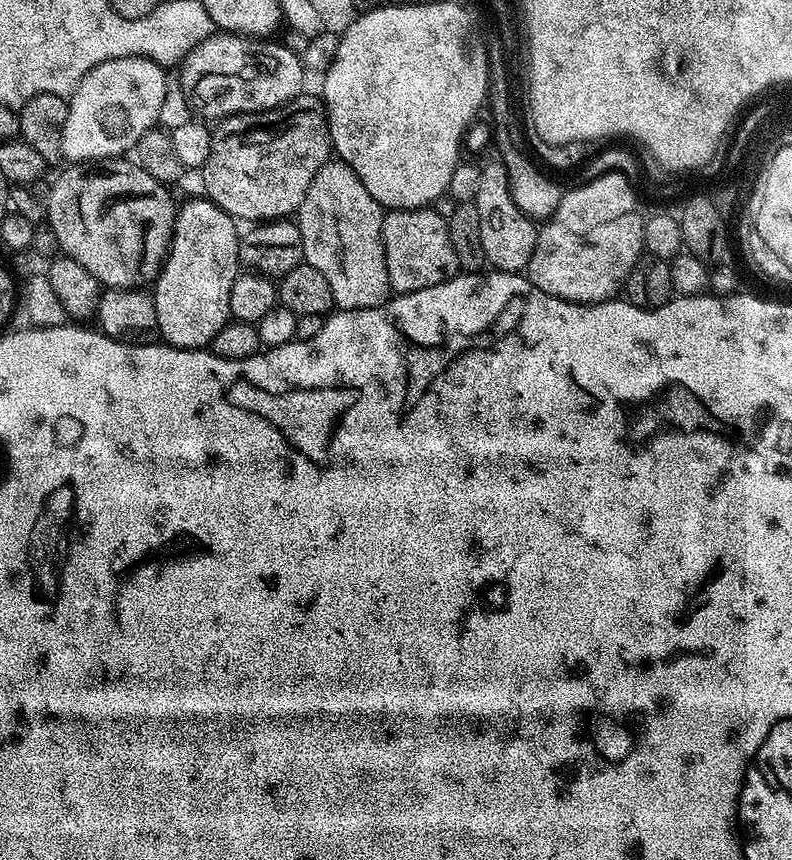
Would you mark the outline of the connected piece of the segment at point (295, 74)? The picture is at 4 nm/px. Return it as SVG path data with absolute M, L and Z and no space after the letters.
M213 34L207 36L197 48L192 49L192 51L184 57L182 63L179 65L178 71L180 71L180 88L184 91L184 96L188 99L189 106L197 112L193 113L195 113L197 117L203 118L205 121L219 122L223 120L225 116L235 116L241 112L271 112L273 110L278 110L283 104L288 104L294 97L301 95L301 93L305 91L304 77L306 77L306 71L301 57L297 55L296 52L295 54L292 53L284 44L272 43L276 42L265 42L260 38L249 38L247 36L237 36L235 34Z

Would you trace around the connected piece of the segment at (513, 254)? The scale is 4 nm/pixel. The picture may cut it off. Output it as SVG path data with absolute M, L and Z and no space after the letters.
M492 158L488 165L485 163L480 173L482 179L474 203L478 210L478 227L482 229L482 250L485 261L498 272L523 273L530 262L530 254L534 254L537 221L522 214L522 210L514 206L514 198L510 198L510 182L506 166L499 158Z

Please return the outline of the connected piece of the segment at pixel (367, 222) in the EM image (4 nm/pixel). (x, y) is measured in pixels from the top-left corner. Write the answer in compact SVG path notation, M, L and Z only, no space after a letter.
M329 158L320 167L318 174L314 174L314 182L310 182L306 190L306 198L302 198L294 222L302 234L303 263L314 266L314 270L319 270L326 278L333 305L341 312L377 308L387 304L393 295L382 242L385 215L385 209L373 198L370 190L358 182L358 174L354 174L354 170L350 170L350 166L339 158Z

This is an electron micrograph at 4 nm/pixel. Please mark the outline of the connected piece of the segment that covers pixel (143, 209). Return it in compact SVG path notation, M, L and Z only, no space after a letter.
M113 158L82 164L72 164L57 179L51 181L47 227L58 238L60 251L78 262L105 289L139 288L151 285L159 276L168 250L172 246L172 231L176 225L177 201L172 201L169 185L159 184L146 170L128 158Z

